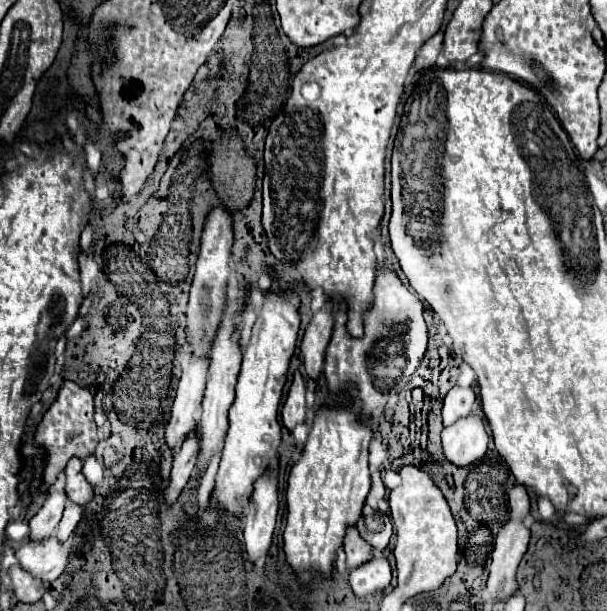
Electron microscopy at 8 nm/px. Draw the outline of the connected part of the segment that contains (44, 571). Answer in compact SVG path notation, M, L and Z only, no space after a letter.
M50 536L42 542L30 540L20 546L20 550L16 550L20 566L44 584L56 580L66 570L70 556L72 550L66 548L66 544L60 542L56 536Z

